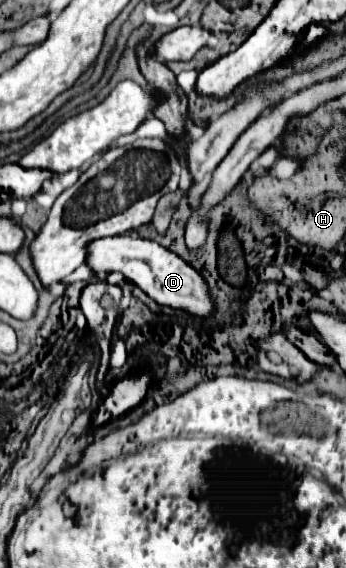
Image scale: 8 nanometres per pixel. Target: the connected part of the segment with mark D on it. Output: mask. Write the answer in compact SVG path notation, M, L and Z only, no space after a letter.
M135 233L95 239L89 245L87 265L99 279L105 279L109 273L121 273L127 281L139 285L139 289L143 289L159 305L181 309L195 317L207 317L215 313L215 299L211 299L211 291L207 291L207 283L203 283L201 275L173 251Z

